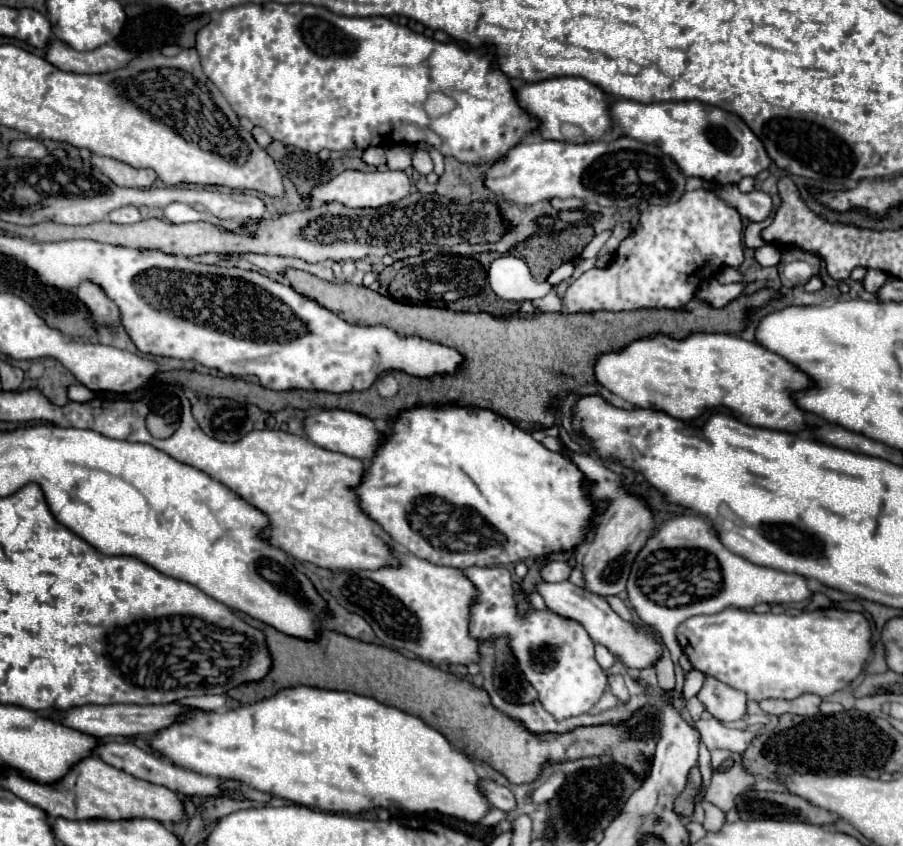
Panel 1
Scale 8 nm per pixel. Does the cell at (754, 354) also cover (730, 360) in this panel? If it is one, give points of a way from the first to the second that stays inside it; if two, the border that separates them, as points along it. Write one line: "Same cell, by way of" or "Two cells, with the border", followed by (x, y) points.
Same cell, by way of (742, 354)

